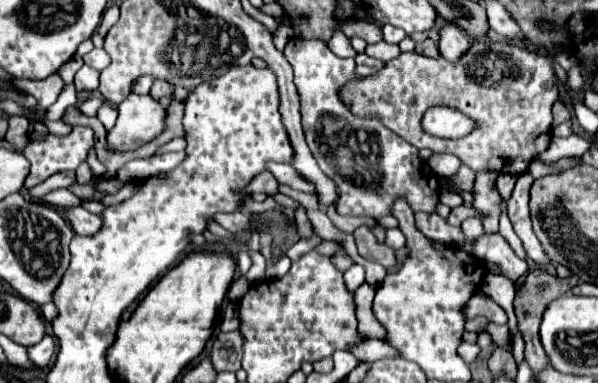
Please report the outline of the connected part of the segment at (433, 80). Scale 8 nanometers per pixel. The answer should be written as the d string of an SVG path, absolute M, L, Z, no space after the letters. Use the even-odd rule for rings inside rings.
M476 42L476 48L470 48L468 54L466 54L466 58L462 58L458 64L450 64L450 62L446 62L444 58L434 60L434 58L420 56L420 54L416 54L416 52L404 52L404 54L400 54L396 60L390 60L390 62L386 64L386 68L382 68L380 72L376 72L376 74L372 74L372 76L366 76L366 78L360 80L360 82L348 84L348 86L342 90L342 98L346 100L346 104L350 106L350 110L352 110L354 114L358 114L358 116L374 116L374 114L378 114L378 116L382 118L384 126L388 126L392 132L396 132L400 138L404 138L406 142L410 142L410 144L416 146L416 148L430 148L432 152L450 152L450 154L458 156L458 158L462 160L462 164L470 166L474 172L490 170L490 172L498 172L498 174L520 176L520 174L528 172L530 162L532 162L540 152L544 152L544 150L548 148L550 138L552 138L552 112L550 112L550 110L552 110L552 104L554 104L556 98L558 98L558 76L556 76L554 68L552 68L552 62L554 62L554 60L556 60L564 70L568 70L570 66L576 64L576 58L570 56L568 52L560 52L560 54L554 54L554 56L548 56L546 52L544 52L544 54L534 54L534 52L530 52L530 50L524 48L524 46L514 46L514 44L506 44L506 42L486 42L486 48L484 48L484 46L478 46L478 42ZM430 106L450 106L450 108L462 110L462 114L466 114L468 118L474 118L474 122L478 122L478 126L474 126L474 130L472 130L470 134L466 134L466 138L456 138L456 140L434 138L434 136L430 136L430 134L426 134L426 132L422 130L422 114L424 114Z

